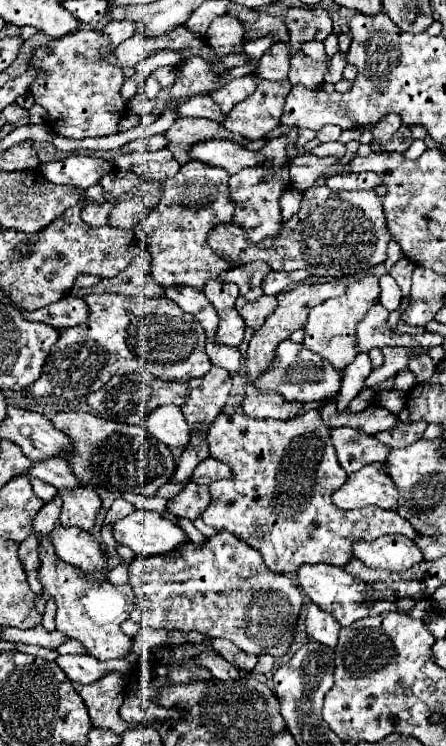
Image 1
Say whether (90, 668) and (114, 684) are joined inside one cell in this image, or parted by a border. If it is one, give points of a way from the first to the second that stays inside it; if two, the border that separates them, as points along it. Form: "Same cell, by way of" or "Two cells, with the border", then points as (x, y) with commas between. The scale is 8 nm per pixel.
Two cells, with the border (73, 683), (80, 683), (81, 685), (92, 685), (94, 682), (100, 681), (102, 678), (107, 677), (107, 675), (111, 673), (121, 672), (126, 674)

